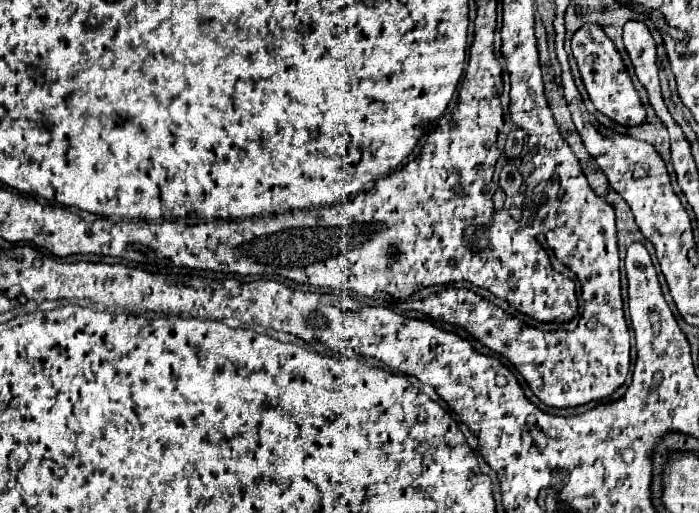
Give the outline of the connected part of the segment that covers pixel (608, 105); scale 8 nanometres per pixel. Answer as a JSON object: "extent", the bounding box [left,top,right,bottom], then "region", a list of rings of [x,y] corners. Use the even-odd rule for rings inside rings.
{"extent":[572,24,646,126],"region":[[[584,24],[584,28],[580,28],[580,32],[574,34],[572,56],[580,68],[580,76],[584,80],[584,86],[590,94],[592,104],[604,116],[608,116],[610,120],[614,120],[616,124],[622,124],[622,126],[638,126],[644,122],[646,112],[640,102],[640,96],[634,90],[632,80],[630,80],[612,40],[608,40],[608,36],[604,36],[604,32],[600,32],[598,24]]]}

